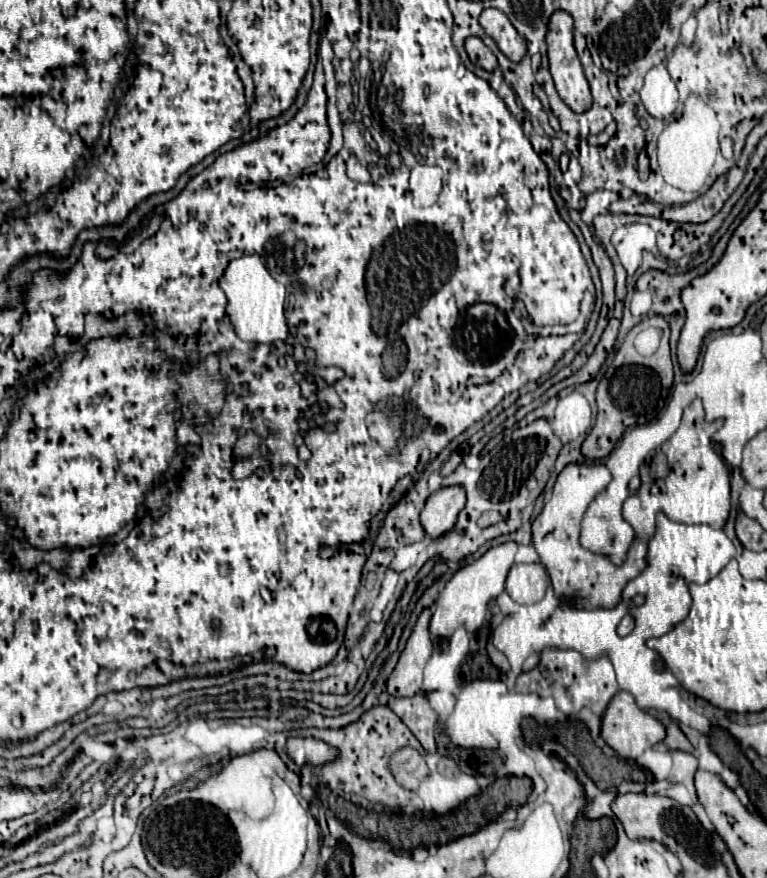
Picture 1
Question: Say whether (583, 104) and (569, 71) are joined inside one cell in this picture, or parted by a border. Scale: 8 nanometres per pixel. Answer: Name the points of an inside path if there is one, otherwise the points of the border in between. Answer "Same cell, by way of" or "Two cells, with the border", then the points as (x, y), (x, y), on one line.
Same cell, by way of (578, 94), (577, 75)

